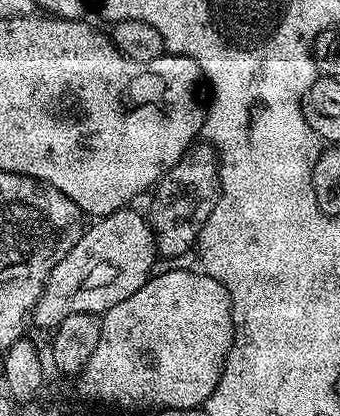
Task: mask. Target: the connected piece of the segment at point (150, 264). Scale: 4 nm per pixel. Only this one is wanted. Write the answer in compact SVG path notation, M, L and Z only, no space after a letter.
M127 207L99 217L83 228L76 247L52 267L40 299L34 304L32 321L53 331L68 315L105 315L116 303L124 303L128 295L136 295L146 285L155 272L154 261L154 230L143 214L141 217L134 207Z

